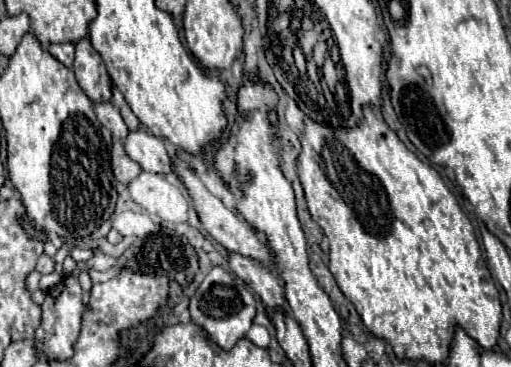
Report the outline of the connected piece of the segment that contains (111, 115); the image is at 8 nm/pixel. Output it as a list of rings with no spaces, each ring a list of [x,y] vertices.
[[[97,101],[95,103],[95,113],[97,113],[97,119],[101,121],[101,125],[107,127],[113,137],[123,139],[125,133],[129,133],[127,125],[123,123],[123,117],[121,117],[119,109],[115,109],[111,101]]]

